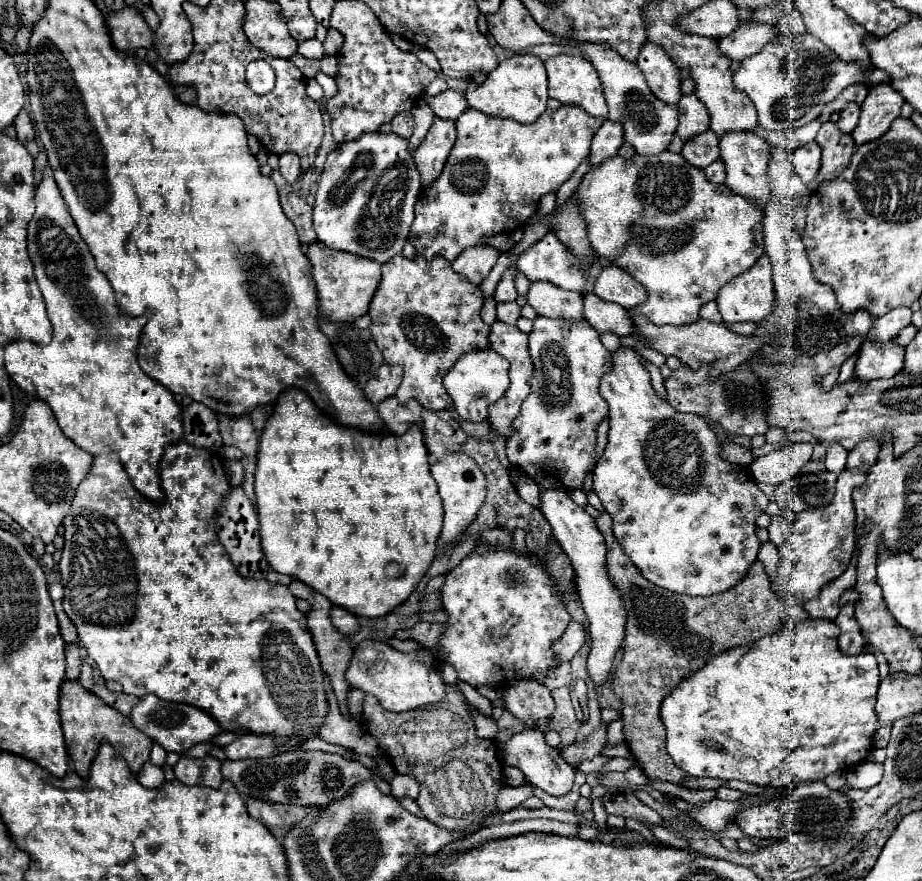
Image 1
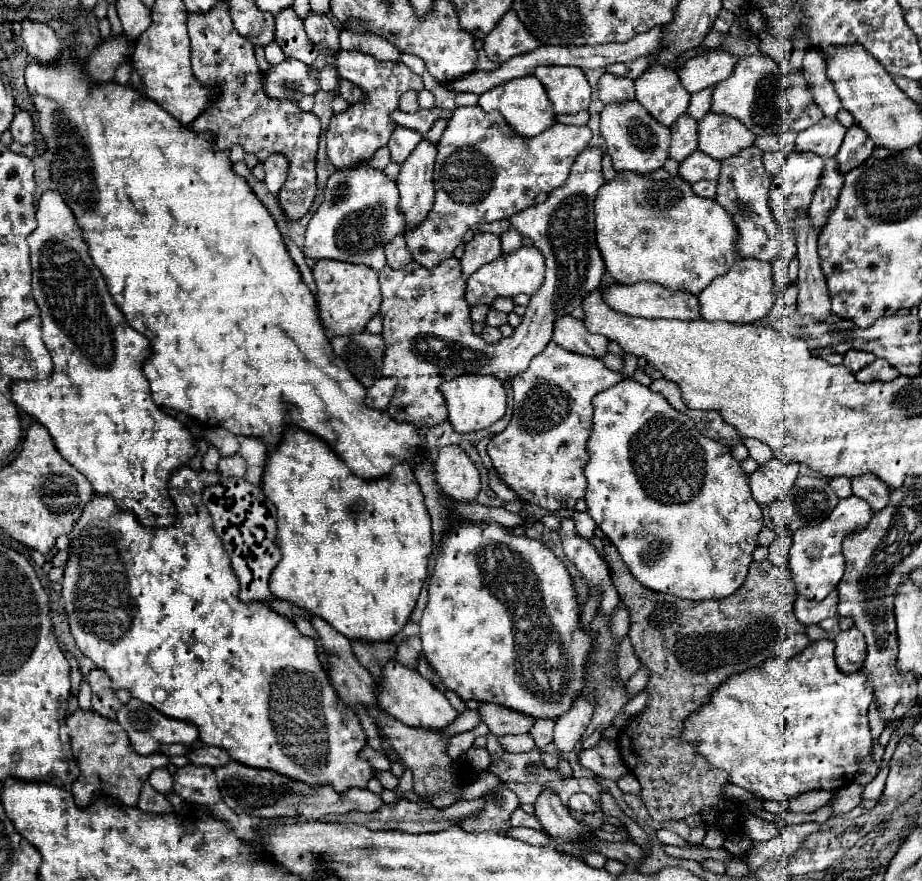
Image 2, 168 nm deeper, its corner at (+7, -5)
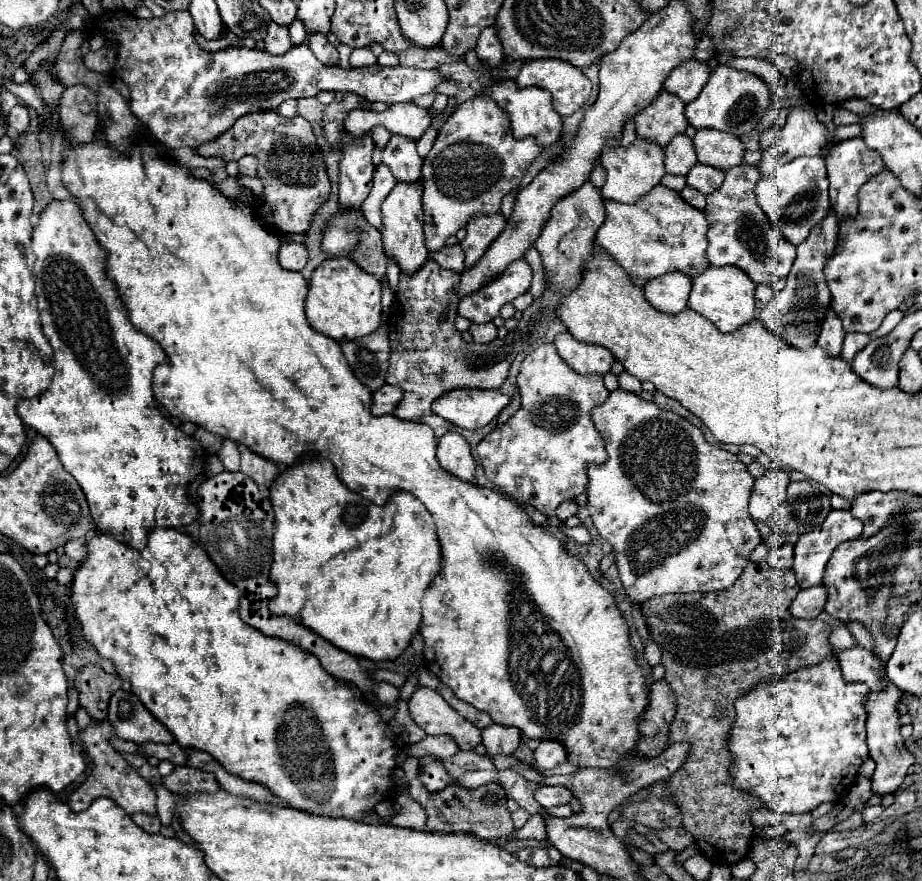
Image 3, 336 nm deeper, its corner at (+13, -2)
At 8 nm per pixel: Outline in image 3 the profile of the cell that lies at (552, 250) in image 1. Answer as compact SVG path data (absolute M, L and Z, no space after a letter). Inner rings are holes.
M516 259L496 279L482 285L478 291L464 295L458 303L458 313L472 323L488 323L498 315L504 303L510 303L518 295L526 293L530 289L530 281L530 265L526 259Z

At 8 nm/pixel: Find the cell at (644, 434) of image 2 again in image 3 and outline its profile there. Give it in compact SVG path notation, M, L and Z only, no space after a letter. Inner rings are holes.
M616 389L610 391L608 399L602 405L596 405L592 409L592 421L596 425L596 429L600 431L606 451L608 451L608 459L600 465L588 463L586 473L588 473L588 487L586 487L586 495L588 495L588 509L590 509L590 517L594 527L598 529L598 533L612 545L612 551L616 555L616 567L620 573L620 581L626 589L626 595L634 601L634 603L644 603L646 599L650 599L652 595L666 595L666 593L692 593L692 591L722 591L732 587L732 583L740 577L742 569L746 567L746 563L750 561L750 553L752 549L762 543L760 531L754 523L754 519L748 513L748 495L752 489L752 475L746 471L746 465L732 455L730 451L718 447L718 445L710 445L702 431L698 427L694 427L688 419L672 413L672 411L662 411L656 407L654 401L646 401L640 395L626 391L626 389ZM690 519L702 519L702 523L698 523L698 527L694 529L694 539L690 541Z

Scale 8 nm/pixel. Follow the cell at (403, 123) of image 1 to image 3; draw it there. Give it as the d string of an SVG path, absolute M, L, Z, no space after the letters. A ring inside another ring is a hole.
M392 135L382 149L382 163L398 181L418 181L422 159L416 153L416 141L404 135Z

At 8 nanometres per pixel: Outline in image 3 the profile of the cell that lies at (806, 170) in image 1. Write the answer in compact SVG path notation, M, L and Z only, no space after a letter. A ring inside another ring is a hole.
M800 157L776 169L774 175L762 177L756 185L756 197L762 211L768 215L770 223L792 243L798 245L808 237L808 231L824 219L830 199L828 199L828 179L824 157Z

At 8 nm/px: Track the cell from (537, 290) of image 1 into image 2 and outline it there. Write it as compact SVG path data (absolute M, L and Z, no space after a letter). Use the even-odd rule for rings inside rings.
M572 316L558 318L554 326L554 342L564 350L572 350L574 354L602 358L608 352L608 340L598 334L590 334L582 320Z

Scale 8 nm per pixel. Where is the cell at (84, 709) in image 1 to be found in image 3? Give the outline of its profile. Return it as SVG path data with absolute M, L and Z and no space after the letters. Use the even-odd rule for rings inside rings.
M92 721L88 727L78 731L78 737L86 749L88 759L92 761L92 773L70 793L68 805L72 811L84 811L94 799L98 797L110 797L116 805L120 805L128 815L132 813L156 813L156 795L150 787L150 783L138 775L138 771L126 763L126 759L110 745L108 737L114 737L114 727L112 723L104 721Z

